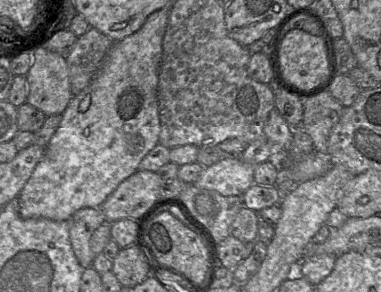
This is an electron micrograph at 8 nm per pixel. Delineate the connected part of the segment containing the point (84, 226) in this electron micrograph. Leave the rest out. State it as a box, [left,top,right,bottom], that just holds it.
[69,208,107,269]

